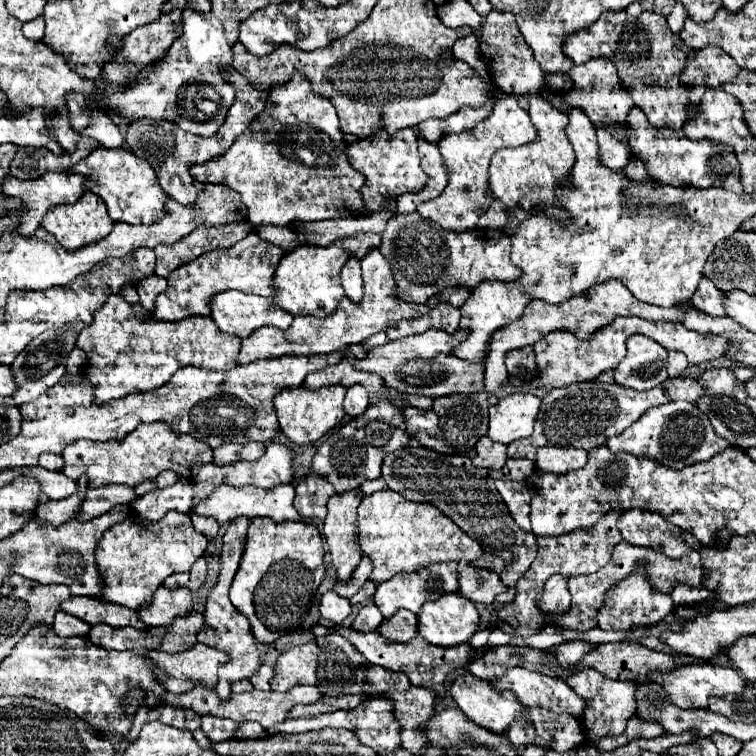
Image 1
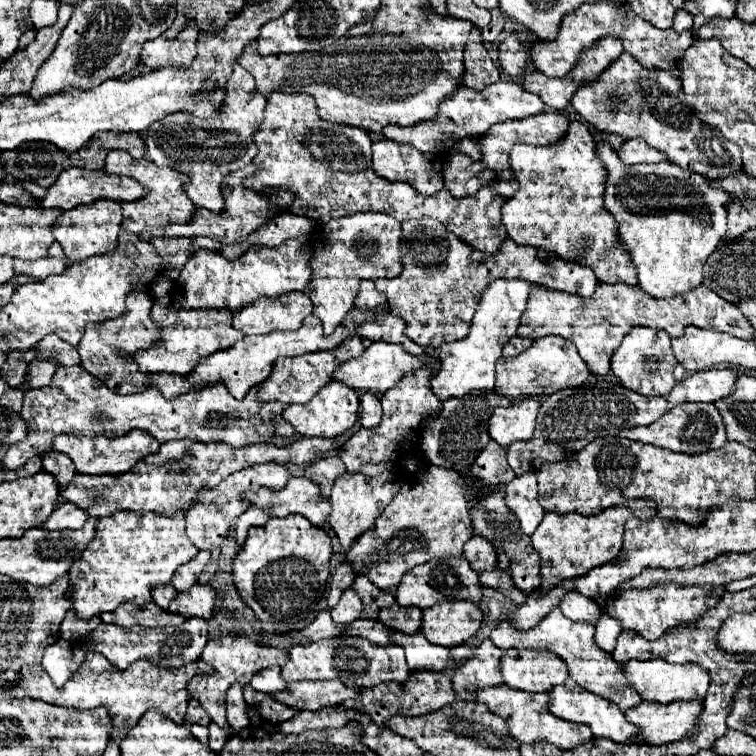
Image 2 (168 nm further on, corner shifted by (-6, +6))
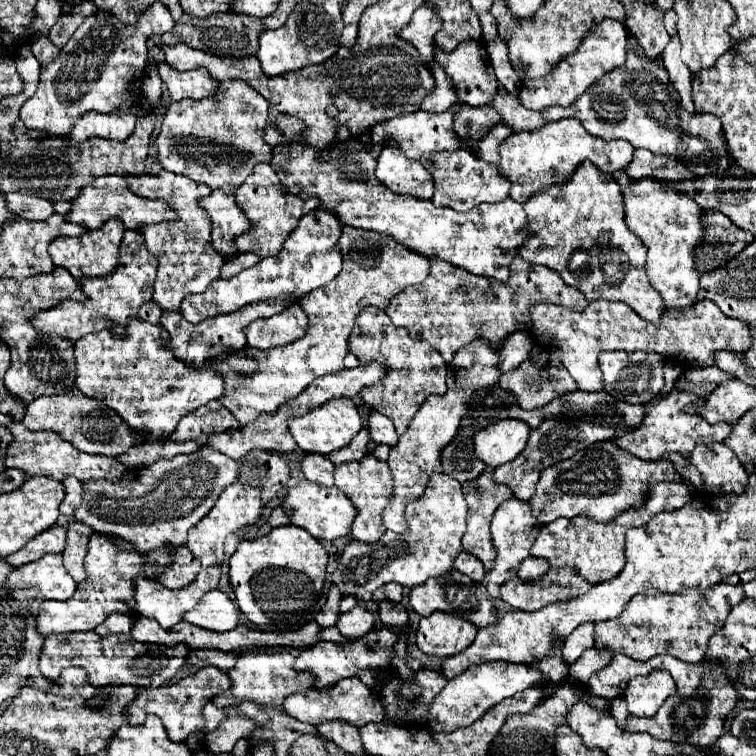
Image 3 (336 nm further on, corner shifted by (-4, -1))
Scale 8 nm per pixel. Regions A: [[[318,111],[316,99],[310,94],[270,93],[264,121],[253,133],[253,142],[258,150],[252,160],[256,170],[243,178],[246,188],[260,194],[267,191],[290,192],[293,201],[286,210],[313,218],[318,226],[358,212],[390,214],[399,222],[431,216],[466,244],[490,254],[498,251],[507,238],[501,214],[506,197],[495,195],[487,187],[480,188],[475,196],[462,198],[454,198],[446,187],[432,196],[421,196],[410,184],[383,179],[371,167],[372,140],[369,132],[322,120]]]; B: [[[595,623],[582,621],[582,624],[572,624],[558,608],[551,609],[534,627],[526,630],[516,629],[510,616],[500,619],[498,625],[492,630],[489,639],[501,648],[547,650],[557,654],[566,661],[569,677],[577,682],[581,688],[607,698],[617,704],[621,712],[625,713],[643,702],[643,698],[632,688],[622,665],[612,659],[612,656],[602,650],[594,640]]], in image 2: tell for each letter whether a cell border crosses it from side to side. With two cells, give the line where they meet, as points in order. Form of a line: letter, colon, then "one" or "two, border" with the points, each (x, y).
A: one
B: one

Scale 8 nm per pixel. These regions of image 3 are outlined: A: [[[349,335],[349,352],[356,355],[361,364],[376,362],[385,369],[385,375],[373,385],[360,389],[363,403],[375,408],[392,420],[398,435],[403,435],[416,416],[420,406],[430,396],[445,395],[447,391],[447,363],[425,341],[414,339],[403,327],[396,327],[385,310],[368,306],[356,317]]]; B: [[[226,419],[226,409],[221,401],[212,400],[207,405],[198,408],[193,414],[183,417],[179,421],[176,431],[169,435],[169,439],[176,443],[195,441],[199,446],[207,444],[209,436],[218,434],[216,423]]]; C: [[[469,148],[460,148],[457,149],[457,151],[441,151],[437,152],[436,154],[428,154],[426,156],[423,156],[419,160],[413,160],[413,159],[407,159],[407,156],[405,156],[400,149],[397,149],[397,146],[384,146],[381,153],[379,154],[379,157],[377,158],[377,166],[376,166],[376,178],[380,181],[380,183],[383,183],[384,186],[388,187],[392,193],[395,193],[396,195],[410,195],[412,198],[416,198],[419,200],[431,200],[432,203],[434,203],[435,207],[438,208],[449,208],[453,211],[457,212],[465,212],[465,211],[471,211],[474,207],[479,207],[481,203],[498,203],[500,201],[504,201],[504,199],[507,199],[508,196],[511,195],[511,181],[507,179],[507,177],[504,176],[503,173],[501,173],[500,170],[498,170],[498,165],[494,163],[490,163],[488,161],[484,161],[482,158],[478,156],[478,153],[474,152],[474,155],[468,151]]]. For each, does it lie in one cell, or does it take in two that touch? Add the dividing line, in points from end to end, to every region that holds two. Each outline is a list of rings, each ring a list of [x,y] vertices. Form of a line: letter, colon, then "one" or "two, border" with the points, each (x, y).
A: one
B: one
C: two, border (419, 160), (431, 176), (434, 188), (431, 199)

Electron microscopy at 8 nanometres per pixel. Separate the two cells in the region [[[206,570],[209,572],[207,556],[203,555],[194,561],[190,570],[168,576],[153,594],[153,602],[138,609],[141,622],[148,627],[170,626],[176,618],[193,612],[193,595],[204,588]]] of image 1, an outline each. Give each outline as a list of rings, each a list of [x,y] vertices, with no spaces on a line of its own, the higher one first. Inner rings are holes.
[[[203,555],[194,561],[190,570],[186,572],[172,574],[166,578],[163,586],[169,589],[188,588],[188,590],[196,592],[204,588],[204,580],[206,580],[206,570],[209,572],[207,556]]]
[[[157,588],[153,602],[138,609],[141,622],[148,627],[170,626],[176,618],[193,612],[194,592],[188,588]]]

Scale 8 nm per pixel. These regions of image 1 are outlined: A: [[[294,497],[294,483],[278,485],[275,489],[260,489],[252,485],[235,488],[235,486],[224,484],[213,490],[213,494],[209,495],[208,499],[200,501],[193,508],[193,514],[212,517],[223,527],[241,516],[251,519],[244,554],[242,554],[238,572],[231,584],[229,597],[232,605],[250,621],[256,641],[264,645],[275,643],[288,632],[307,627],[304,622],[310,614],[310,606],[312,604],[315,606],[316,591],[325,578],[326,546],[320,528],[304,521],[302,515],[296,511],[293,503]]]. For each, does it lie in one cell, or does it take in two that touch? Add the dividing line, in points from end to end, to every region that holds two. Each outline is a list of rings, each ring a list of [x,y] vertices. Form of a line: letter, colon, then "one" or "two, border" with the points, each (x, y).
A: two, border (251, 519), (257, 516), (266, 516), (276, 522), (303, 520)

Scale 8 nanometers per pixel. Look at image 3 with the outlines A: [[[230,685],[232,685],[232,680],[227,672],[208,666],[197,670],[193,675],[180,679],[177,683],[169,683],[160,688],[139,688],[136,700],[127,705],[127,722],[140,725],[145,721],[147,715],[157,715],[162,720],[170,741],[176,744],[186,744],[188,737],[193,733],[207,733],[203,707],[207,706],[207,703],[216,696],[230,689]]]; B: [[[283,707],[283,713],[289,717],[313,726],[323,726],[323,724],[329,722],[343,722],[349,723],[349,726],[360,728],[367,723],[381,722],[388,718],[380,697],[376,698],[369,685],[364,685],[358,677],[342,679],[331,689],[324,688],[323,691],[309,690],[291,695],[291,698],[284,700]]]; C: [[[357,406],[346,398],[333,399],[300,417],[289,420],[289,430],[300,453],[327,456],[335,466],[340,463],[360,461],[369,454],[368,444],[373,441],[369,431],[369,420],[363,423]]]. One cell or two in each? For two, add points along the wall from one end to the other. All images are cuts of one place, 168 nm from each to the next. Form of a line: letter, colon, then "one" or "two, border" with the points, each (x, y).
A: one
B: one
C: two, border (364, 423), (345, 446), (327, 456)

